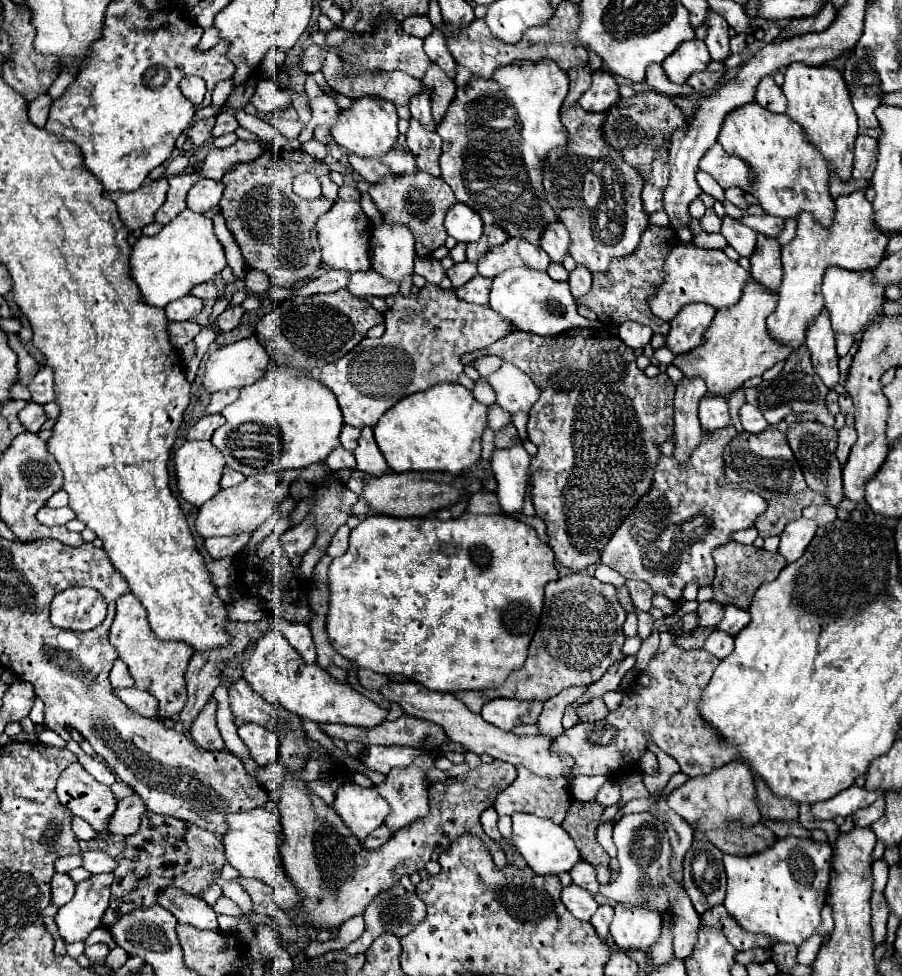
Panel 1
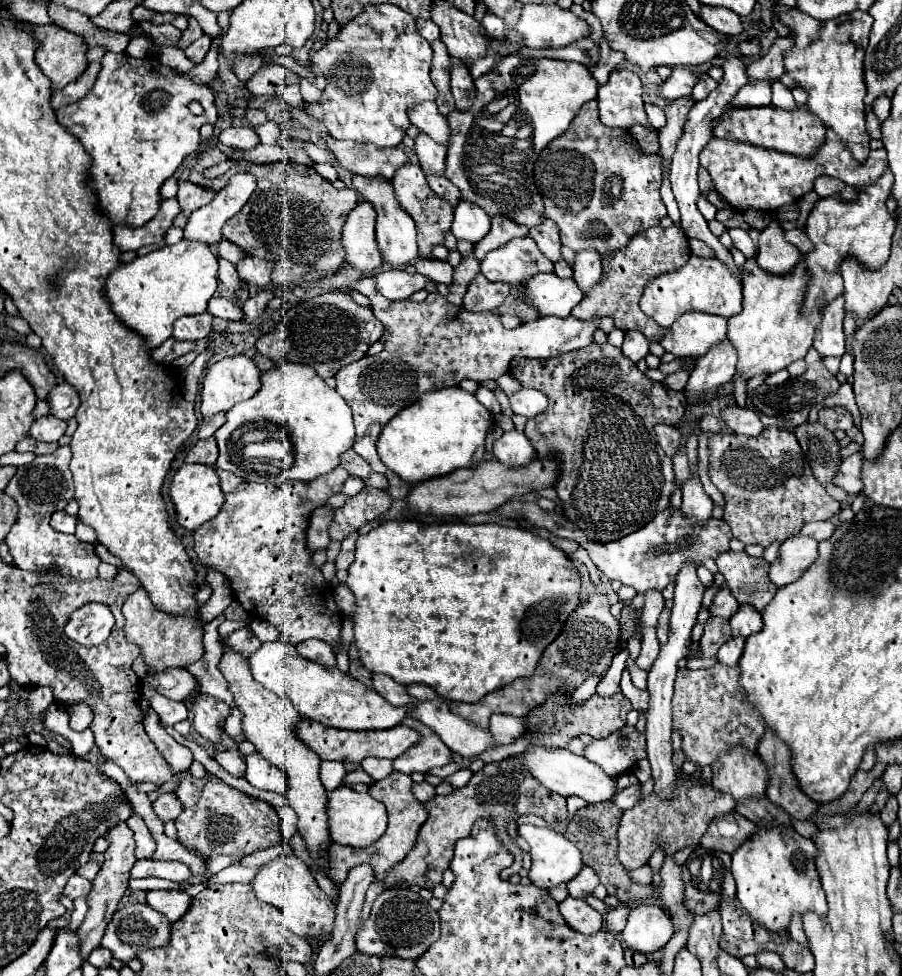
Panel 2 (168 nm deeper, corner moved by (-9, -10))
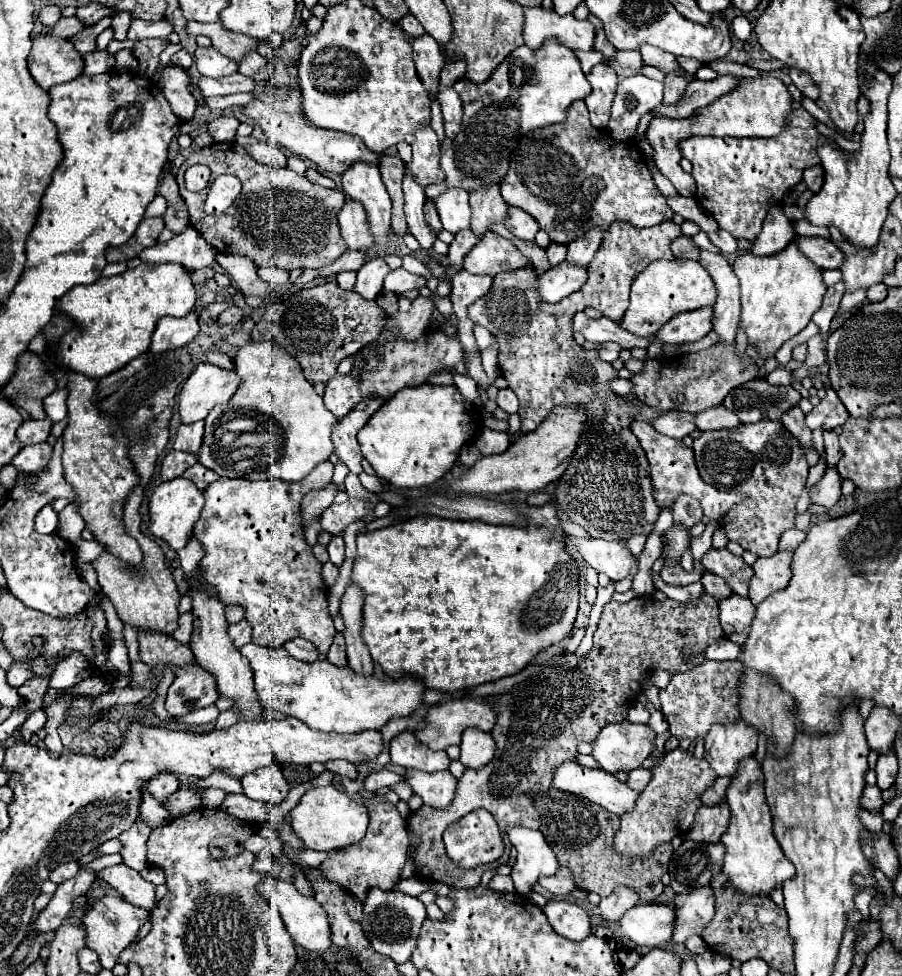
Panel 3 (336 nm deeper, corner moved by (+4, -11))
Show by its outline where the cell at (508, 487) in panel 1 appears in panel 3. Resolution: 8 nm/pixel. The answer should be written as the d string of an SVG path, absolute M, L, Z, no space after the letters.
M483 427L475 439L475 445L481 451L481 455L497 455L505 453L505 449L511 445L511 437L509 433L499 433Z

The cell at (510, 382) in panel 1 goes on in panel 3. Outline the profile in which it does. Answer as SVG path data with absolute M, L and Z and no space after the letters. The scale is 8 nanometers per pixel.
M503 389L503 391L499 391L499 395L497 395L497 405L499 405L503 411L507 411L509 415L517 413L517 409L519 409L517 395L515 395L511 389Z

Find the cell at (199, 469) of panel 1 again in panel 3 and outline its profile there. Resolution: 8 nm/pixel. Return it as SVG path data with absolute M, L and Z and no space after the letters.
M177 477L177 479L165 481L159 487L155 487L155 491L151 495L151 503L149 503L151 525L149 525L149 529L155 537L165 539L173 549L181 549L187 545L191 529L193 529L195 521L199 519L203 505L205 505L203 491L193 487L193 483L189 483L189 479Z

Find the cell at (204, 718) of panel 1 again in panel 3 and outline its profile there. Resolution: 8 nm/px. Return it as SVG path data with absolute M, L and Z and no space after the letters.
M195 663L177 671L177 677L167 691L165 707L173 717L177 717L201 707L215 705L217 697L219 693L215 689L213 675L209 675L203 667Z

